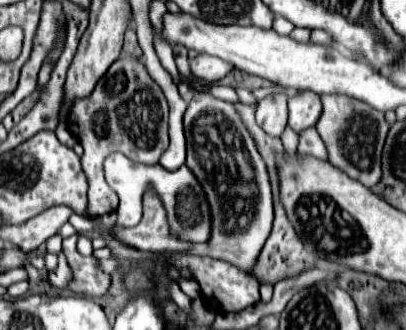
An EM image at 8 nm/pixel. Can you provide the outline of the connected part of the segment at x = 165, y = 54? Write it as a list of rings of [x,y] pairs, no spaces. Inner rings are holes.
[[[152,27],[153,30],[153,41],[154,41],[154,48],[156,54],[162,64],[162,66],[171,74],[173,81],[175,84],[180,82],[179,72],[176,67],[176,63],[173,56],[172,47],[167,43],[163,42],[155,29]]]

